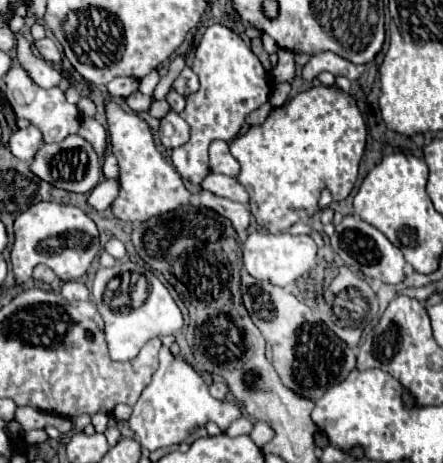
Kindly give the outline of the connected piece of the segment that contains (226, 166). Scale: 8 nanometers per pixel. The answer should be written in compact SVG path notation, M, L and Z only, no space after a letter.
M213 141L209 147L209 161L213 173L223 173L235 177L239 173L239 161L231 155L229 145L225 141Z

